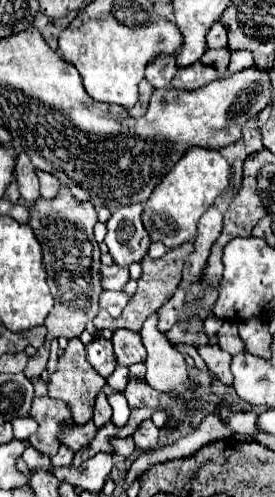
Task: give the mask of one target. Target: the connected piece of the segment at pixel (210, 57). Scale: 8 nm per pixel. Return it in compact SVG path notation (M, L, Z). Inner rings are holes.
M222 48L222 50L206 50L204 56L200 58L202 64L208 64L208 66L216 68L218 74L224 74L226 72L228 60L230 60L230 54L228 54L226 48Z

